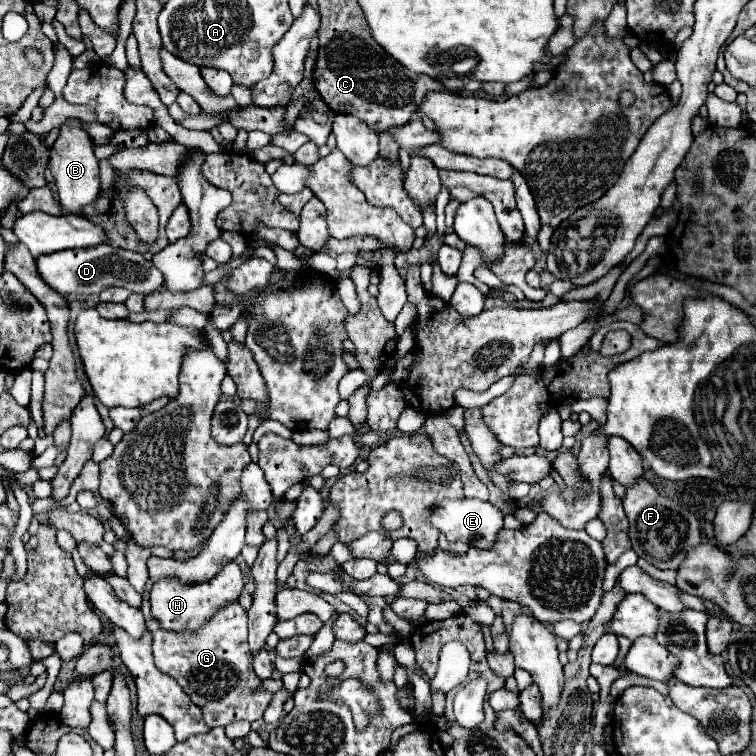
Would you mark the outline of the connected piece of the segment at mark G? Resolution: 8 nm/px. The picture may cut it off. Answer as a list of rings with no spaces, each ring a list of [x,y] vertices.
[[[227,602],[199,632],[153,632],[155,666],[177,680],[183,692],[203,712],[209,728],[235,720],[261,720],[273,694],[261,690],[263,680],[253,672],[251,650],[247,646],[247,612],[239,602]]]

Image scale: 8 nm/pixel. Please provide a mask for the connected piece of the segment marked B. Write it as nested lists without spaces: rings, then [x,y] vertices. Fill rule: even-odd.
[[[77,120],[63,124],[57,140],[51,146],[51,172],[57,186],[57,200],[63,210],[81,214],[81,210],[87,204],[93,204],[95,196],[99,196],[99,162],[93,156],[91,136],[81,130]]]

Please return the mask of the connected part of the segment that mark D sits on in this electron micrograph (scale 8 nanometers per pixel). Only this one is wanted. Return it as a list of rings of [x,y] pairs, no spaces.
[[[99,244],[95,248],[77,248],[77,250],[67,250],[67,252],[53,252],[47,256],[39,256],[35,262],[37,262],[37,272],[43,278],[43,282],[63,296],[99,294],[101,290],[109,286],[121,286],[135,294],[151,294],[163,288],[163,276],[151,264],[151,256],[115,248],[111,244]]]

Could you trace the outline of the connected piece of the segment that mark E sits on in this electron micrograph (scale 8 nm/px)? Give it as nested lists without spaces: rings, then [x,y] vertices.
[[[463,498],[463,500],[443,500],[439,506],[435,506],[429,514],[429,522],[433,528],[437,528],[439,532],[443,532],[451,542],[461,540],[467,544],[477,544],[479,548],[489,548],[495,538],[497,532],[503,528],[503,512],[499,508],[495,508],[491,502],[483,502],[483,500],[471,500],[471,498]]]

